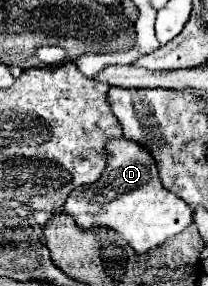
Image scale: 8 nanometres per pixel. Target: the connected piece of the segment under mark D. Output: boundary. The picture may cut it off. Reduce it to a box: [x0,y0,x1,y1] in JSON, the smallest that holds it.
[62,139,192,253]

